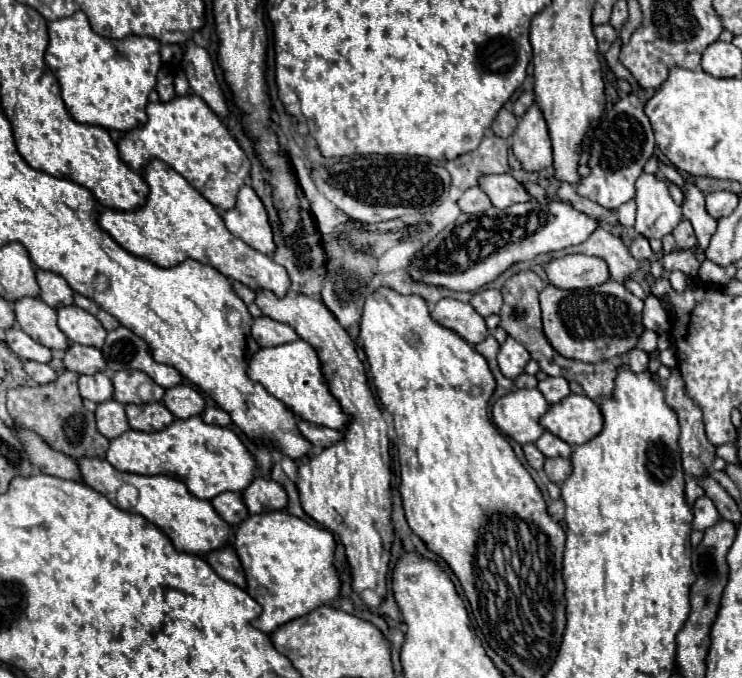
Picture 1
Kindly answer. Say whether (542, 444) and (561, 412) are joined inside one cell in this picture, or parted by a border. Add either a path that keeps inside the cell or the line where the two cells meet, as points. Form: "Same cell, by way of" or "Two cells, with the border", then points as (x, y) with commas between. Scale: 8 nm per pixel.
Two cells, with the border (545, 430), (574, 447)

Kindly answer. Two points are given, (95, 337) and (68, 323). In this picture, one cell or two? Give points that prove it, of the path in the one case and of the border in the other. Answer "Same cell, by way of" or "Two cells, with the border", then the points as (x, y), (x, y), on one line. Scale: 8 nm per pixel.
Same cell, by way of (84, 329), (68, 330)

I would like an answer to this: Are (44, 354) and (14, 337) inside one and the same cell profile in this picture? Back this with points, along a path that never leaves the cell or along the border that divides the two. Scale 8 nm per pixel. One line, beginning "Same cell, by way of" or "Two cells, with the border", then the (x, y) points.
Same cell, by way of (22, 341)

